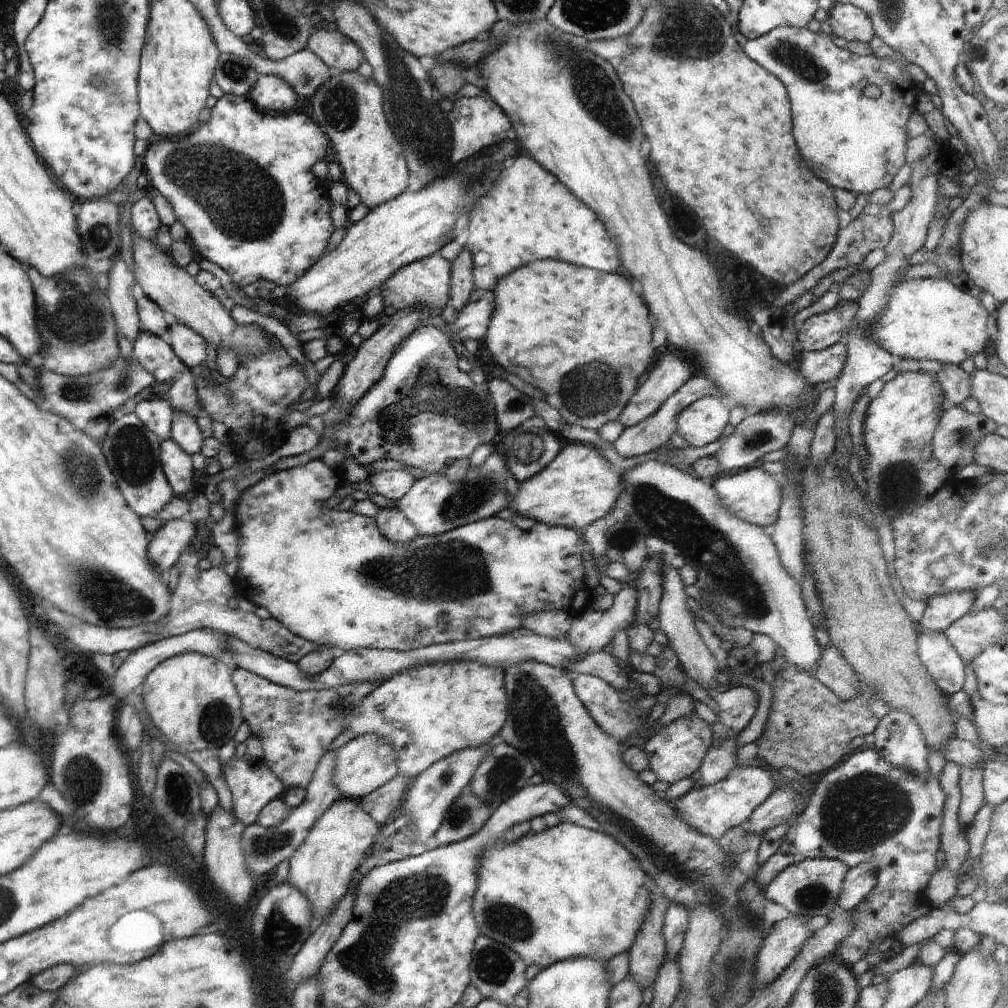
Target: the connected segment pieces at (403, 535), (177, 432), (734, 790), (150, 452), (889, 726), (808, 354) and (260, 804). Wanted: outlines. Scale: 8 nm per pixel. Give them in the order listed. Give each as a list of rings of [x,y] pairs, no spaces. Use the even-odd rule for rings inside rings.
[[[396,506],[380,508],[375,522],[380,534],[396,544],[410,544],[418,536],[416,528],[404,518]]]
[[[174,411],[174,420],[172,420],[171,426],[172,440],[190,456],[200,452],[204,440],[196,419],[196,417],[190,416],[190,414]]]
[[[738,764],[728,777],[716,784],[696,785],[679,799],[668,797],[665,799],[668,804],[678,810],[682,820],[686,820],[694,830],[714,840],[720,840],[728,830],[743,825],[752,811],[774,792],[774,788],[774,777],[771,771],[749,765],[741,767]]]
[[[135,412],[114,419],[99,442],[110,470],[118,478],[118,486],[121,486],[126,502],[140,518],[154,517],[173,496],[173,490],[160,464],[159,442],[158,436],[144,426]]]
[[[891,711],[886,714],[874,729],[872,748],[883,756],[884,760],[914,778],[924,776],[928,767],[927,744],[922,728],[906,712]]]
[[[844,341],[838,342],[821,351],[804,351],[796,354],[796,362],[791,365],[805,383],[813,387],[833,385],[840,376],[847,358]]]
[[[244,754],[240,758],[234,756],[221,770],[232,793],[232,811],[238,820],[246,825],[256,823],[262,808],[274,799],[280,798],[288,789],[274,776],[273,770],[268,768],[266,762],[262,762],[260,758],[252,758],[249,754]]]

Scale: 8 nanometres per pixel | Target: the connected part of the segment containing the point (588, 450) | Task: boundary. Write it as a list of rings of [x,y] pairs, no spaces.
[[[568,444],[558,456],[536,476],[522,482],[511,508],[520,516],[532,518],[548,526],[562,526],[579,530],[604,518],[616,507],[616,498],[624,490],[623,475],[617,473],[598,447],[587,444]]]

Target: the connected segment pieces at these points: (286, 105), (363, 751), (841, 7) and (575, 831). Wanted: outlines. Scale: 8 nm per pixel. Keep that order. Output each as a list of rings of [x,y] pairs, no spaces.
[[[259,75],[248,98],[263,112],[282,113],[292,110],[298,102],[298,94],[280,76]]]
[[[376,734],[358,735],[337,749],[334,784],[340,790],[343,798],[359,801],[392,780],[397,774],[394,748]]]
[[[837,3],[829,10],[829,24],[833,34],[847,41],[870,42],[874,38],[874,28],[869,16],[853,4]]]
[[[562,821],[536,834],[528,833],[505,844],[499,841],[488,848],[478,866],[476,892],[472,898],[472,914],[480,935],[487,936],[514,950],[527,967],[546,968],[550,964],[592,956],[610,960],[629,952],[650,908],[653,881],[624,846],[602,831],[574,822]]]

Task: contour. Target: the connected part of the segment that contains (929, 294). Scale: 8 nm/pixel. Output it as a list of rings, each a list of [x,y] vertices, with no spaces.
[[[930,278],[930,279],[905,279],[900,280],[892,288],[892,293],[889,298],[888,304],[884,312],[882,312],[881,318],[878,318],[878,321],[875,325],[875,332],[873,337],[877,339],[878,344],[884,348],[884,350],[890,351],[890,354],[897,356],[897,358],[914,358],[914,360],[936,360],[937,362],[944,364],[958,364],[964,362],[967,358],[970,358],[976,355],[978,352],[983,352],[984,347],[986,346],[986,340],[989,339],[988,332],[988,316],[990,313],[982,306],[978,298],[974,298],[971,294],[966,293],[964,290],[960,290],[957,286],[954,286],[948,280],[942,278]]]

